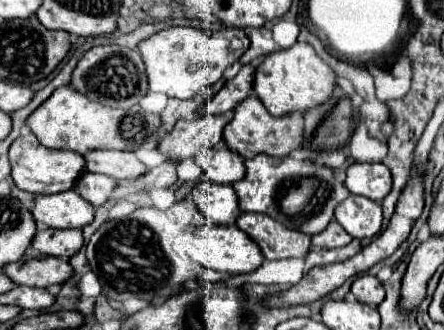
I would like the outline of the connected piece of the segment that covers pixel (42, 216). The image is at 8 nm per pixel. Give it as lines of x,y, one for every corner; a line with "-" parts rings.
76,190
36,196
32,216
50,228
84,228
94,220
94,206

